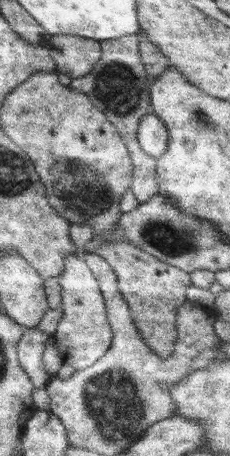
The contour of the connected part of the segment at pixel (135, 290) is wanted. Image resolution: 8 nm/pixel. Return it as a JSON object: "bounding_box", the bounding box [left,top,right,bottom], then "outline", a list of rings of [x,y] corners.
{"bounding_box":[94,236,192,357],"outline":[[[119,236],[117,242],[105,242],[105,244],[97,246],[94,255],[103,257],[112,267],[118,279],[119,291],[121,291],[127,305],[129,305],[131,319],[133,319],[133,323],[135,323],[135,327],[139,329],[141,335],[143,335],[147,346],[151,347],[151,351],[155,351],[159,357],[169,357],[173,353],[173,345],[177,341],[177,328],[175,328],[177,311],[187,301],[186,290],[188,286],[192,285],[190,276],[187,272],[177,269],[175,266],[170,266],[166,262],[161,262],[153,258],[151,254],[139,250],[137,246],[129,244],[127,238],[121,240],[121,237],[123,236]]]}

